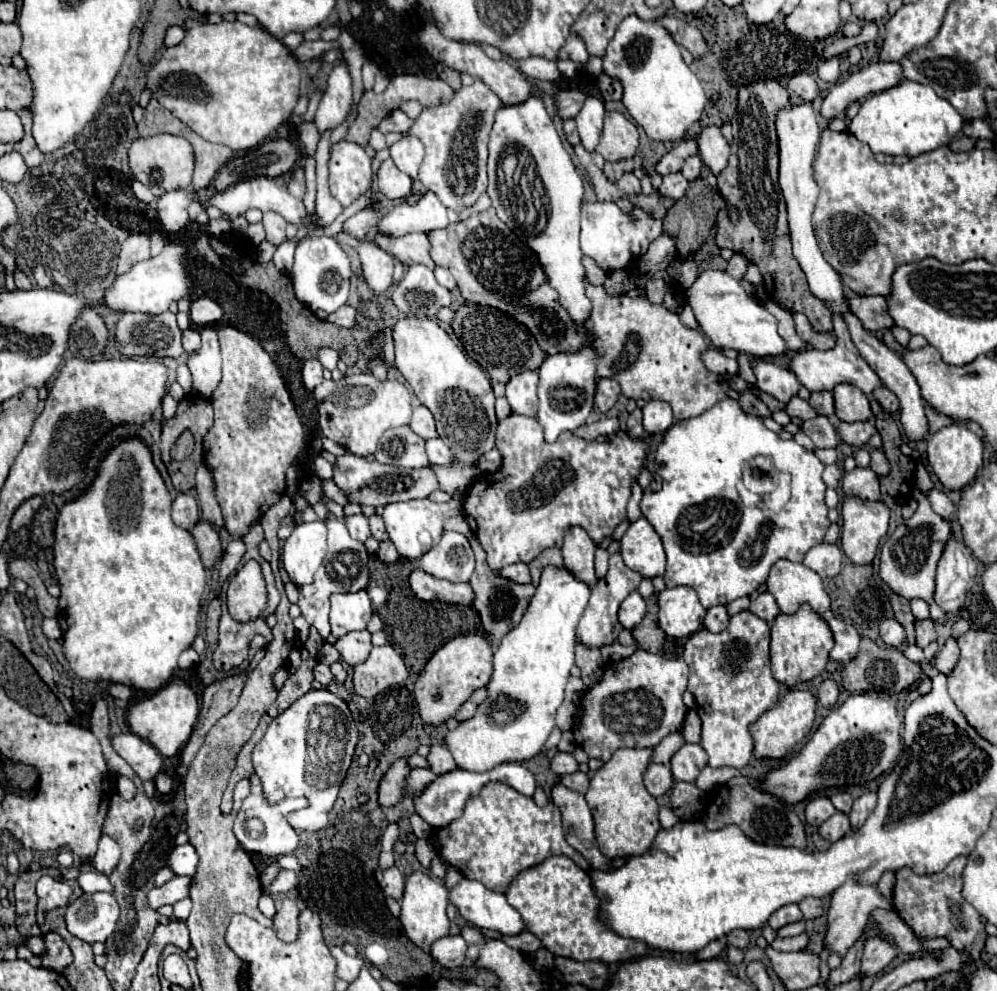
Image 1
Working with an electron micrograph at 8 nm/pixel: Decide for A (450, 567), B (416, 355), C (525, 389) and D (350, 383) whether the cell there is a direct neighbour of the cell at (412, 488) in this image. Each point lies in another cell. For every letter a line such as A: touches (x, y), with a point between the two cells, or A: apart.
A: apart
B: touches (436, 477)
C: apart
D: touches (357, 455)

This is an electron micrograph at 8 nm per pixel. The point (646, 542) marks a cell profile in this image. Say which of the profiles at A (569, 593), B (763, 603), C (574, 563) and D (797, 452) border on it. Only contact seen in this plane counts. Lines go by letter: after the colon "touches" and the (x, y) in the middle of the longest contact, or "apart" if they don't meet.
A: apart
B: apart
C: apart
D: touches (660, 539)

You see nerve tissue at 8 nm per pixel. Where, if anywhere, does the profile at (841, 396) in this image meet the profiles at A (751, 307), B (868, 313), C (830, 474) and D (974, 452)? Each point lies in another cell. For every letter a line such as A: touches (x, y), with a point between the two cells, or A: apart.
A: apart
B: apart
C: apart
D: apart

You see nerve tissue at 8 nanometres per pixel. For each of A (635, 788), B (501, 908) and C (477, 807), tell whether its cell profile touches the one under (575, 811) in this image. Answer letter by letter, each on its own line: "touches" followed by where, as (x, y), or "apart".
A: touches (594, 830)
B: apart
C: touches (565, 837)

